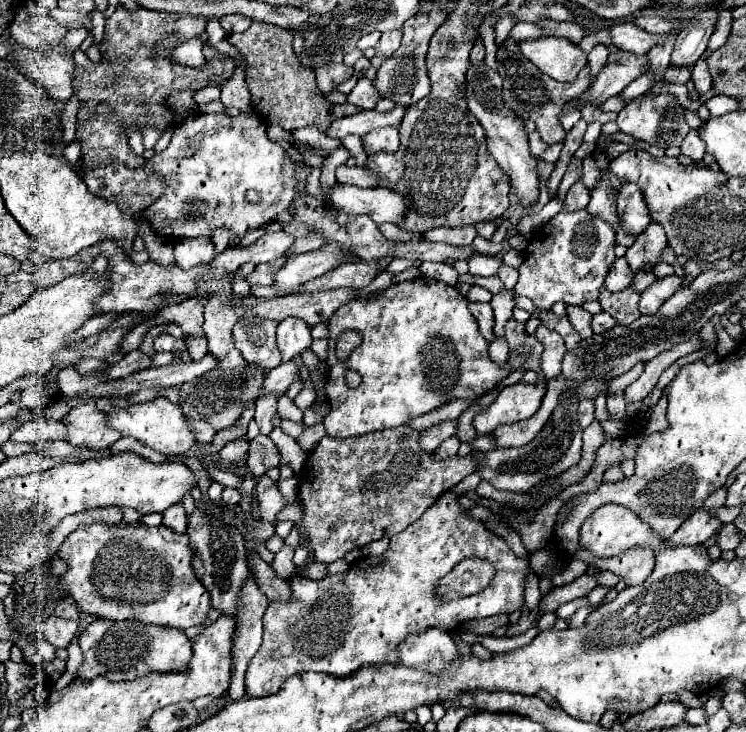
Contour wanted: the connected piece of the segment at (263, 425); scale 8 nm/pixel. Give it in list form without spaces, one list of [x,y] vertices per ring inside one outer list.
[[[267,396],[267,398],[259,398],[257,400],[257,408],[255,408],[255,422],[259,424],[261,434],[269,434],[273,430],[271,426],[271,418],[275,414],[277,408],[277,398],[275,396]]]

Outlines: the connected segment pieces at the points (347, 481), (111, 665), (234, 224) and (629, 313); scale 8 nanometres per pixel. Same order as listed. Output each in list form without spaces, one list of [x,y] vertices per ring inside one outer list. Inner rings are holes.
[[[399,426],[399,428],[387,428],[387,430],[379,430],[379,432],[369,432],[367,436],[353,436],[353,438],[345,438],[345,440],[337,440],[337,438],[329,438],[325,436],[319,446],[308,454],[305,462],[303,477],[301,478],[301,484],[299,484],[299,498],[301,498],[301,504],[303,504],[303,510],[305,510],[305,520],[299,528],[299,532],[307,532],[307,540],[309,540],[309,548],[315,552],[315,560],[317,562],[323,562],[323,564],[331,564],[335,562],[337,558],[341,558],[343,554],[347,554],[349,550],[353,548],[363,548],[365,544],[373,542],[373,540],[379,540],[379,538],[385,538],[385,536],[395,536],[399,532],[403,532],[409,524],[413,524],[443,492],[451,490],[455,484],[459,484],[467,474],[475,472],[477,470],[477,458],[473,456],[467,456],[467,458],[449,458],[449,460],[435,460],[433,454],[425,454],[421,452],[419,444],[417,444],[417,438],[419,438],[419,432],[413,432],[409,426]]]
[[[93,620],[81,634],[79,646],[83,664],[77,670],[79,678],[105,676],[113,682],[133,680],[149,672],[177,672],[187,668],[191,660],[191,640],[177,628],[155,626],[139,620]]]
[[[201,114],[197,120],[189,120],[189,124],[175,128],[169,148],[147,160],[143,170],[147,174],[157,174],[165,182],[165,192],[143,212],[151,228],[163,238],[211,238],[217,228],[227,228],[233,238],[241,238],[247,230],[257,230],[273,222],[291,204],[297,184],[293,178],[295,162],[277,142],[267,138],[265,124],[261,124],[257,116],[247,114],[239,114],[237,118],[227,114]],[[247,190],[259,192],[261,198],[257,204],[245,198]]]
[[[601,288],[599,292],[601,308],[609,312],[621,326],[629,326],[641,316],[637,302],[639,302],[639,294],[633,288],[625,288],[621,292],[609,292],[607,288]]]

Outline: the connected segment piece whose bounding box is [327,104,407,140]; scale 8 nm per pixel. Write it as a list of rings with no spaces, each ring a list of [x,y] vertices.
[[[395,106],[393,110],[381,114],[381,112],[375,112],[375,110],[369,110],[369,112],[357,112],[355,116],[347,116],[347,118],[341,118],[341,120],[335,120],[327,132],[327,136],[331,138],[345,138],[347,134],[357,134],[357,136],[365,136],[369,134],[371,130],[375,128],[383,128],[383,126],[399,126],[401,124],[401,118],[405,114],[405,106]]]

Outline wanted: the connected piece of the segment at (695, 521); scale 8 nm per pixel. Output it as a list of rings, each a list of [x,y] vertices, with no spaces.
[[[697,510],[693,516],[689,516],[681,528],[665,540],[667,546],[695,546],[695,544],[703,544],[709,536],[713,536],[723,524],[711,516],[707,510]]]

